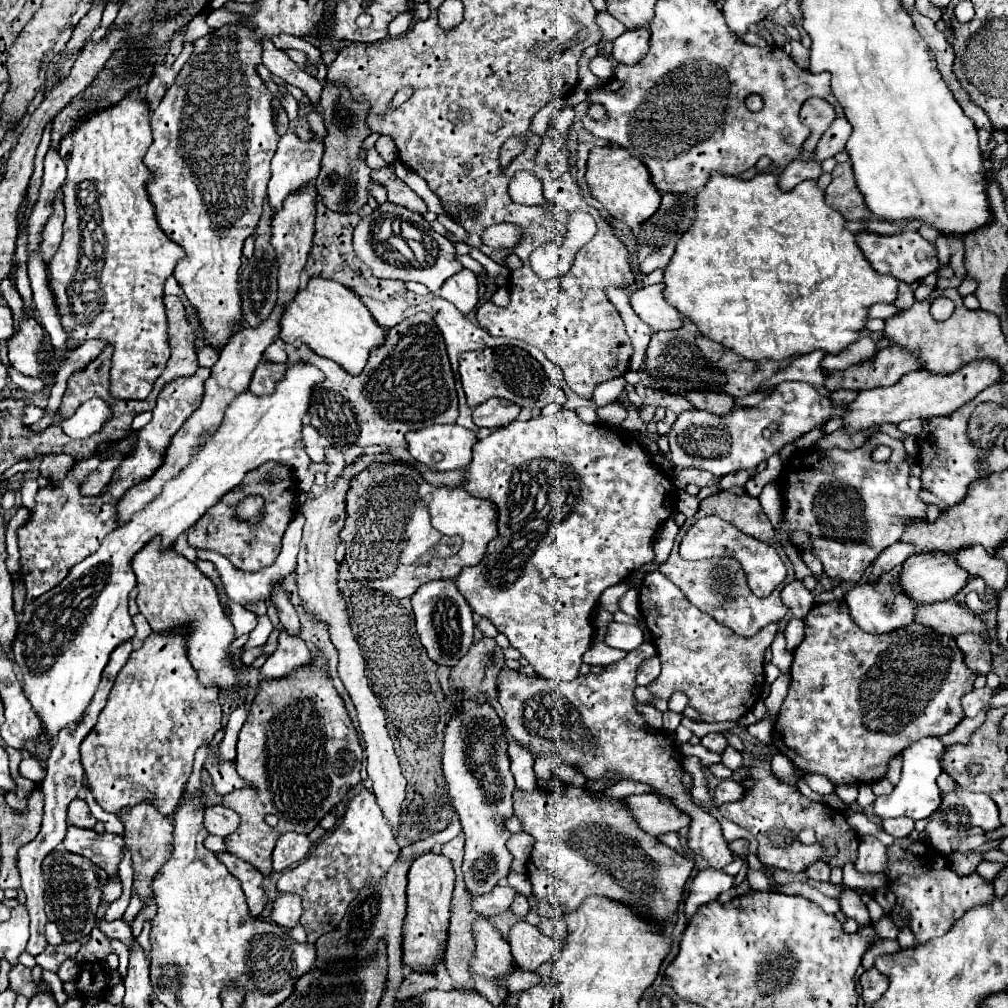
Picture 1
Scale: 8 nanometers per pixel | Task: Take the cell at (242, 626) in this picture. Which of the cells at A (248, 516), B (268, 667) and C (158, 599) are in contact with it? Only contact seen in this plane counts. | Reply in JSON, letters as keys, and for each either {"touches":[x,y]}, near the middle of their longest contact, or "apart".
{"A":"apart","B":"apart","C":{"touches":[232,624]}}

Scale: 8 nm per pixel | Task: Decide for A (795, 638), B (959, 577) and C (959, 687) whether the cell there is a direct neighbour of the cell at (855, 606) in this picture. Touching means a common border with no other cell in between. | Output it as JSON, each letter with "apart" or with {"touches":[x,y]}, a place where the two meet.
{"A":"apart","B":{"touches":[903,588]},"C":{"touches":[868,631]}}

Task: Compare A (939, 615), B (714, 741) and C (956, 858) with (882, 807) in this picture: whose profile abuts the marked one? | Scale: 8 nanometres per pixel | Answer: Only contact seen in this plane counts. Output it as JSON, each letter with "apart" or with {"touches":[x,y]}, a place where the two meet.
{"A":"apart","B":"apart","C":"apart"}

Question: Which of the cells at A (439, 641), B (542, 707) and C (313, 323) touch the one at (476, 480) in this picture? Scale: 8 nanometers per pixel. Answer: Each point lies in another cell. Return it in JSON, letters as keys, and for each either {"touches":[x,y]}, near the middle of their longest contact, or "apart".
{"A":{"touches":[463,596]},"B":{"touches":[557,680]},"C":"apart"}

